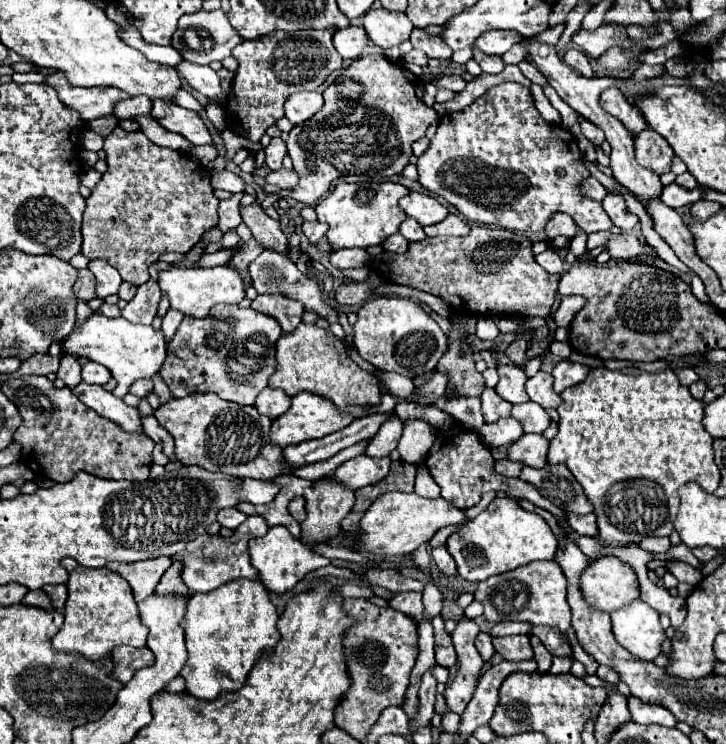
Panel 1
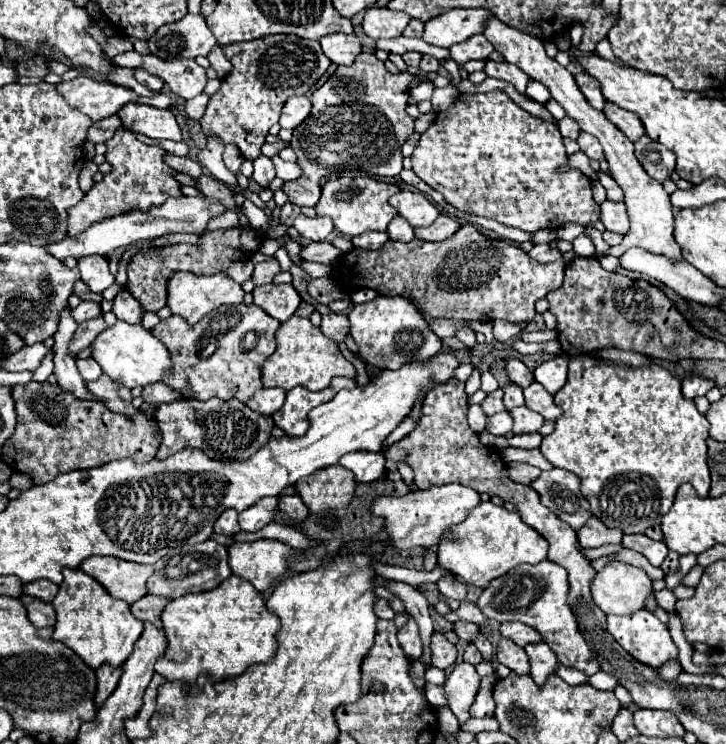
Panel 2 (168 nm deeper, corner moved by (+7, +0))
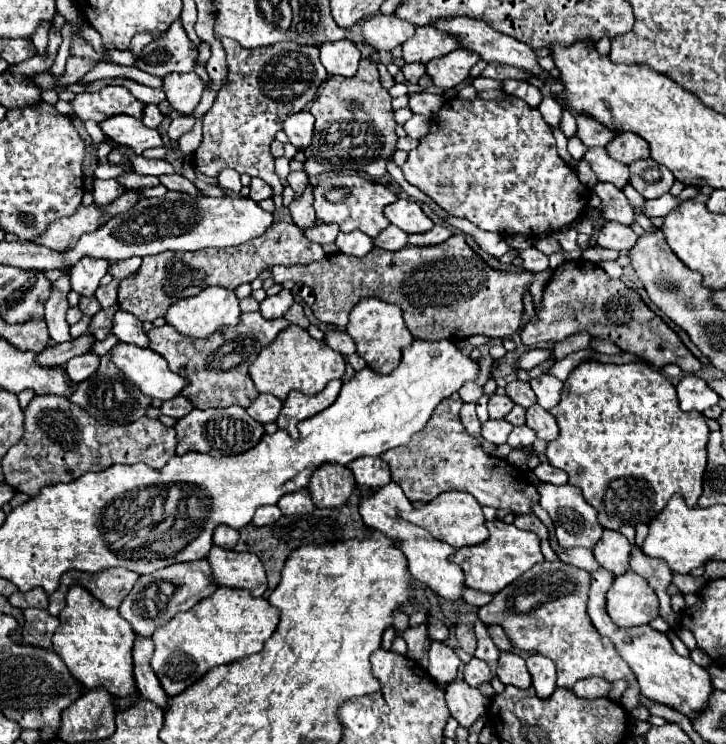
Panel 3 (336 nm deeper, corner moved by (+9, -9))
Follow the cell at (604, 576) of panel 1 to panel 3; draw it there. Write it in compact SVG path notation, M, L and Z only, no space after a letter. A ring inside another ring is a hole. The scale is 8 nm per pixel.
M625 572L621 576L615 576L611 588L607 590L607 614L617 626L641 626L649 624L653 618L659 616L659 598L655 590L635 572Z

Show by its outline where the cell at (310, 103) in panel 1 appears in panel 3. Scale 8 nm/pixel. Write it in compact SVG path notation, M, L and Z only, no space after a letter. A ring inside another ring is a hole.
M301 110L299 114L289 114L285 124L283 124L283 132L287 134L289 142L297 148L303 150L305 146L309 146L311 136L313 136L313 116L307 110Z

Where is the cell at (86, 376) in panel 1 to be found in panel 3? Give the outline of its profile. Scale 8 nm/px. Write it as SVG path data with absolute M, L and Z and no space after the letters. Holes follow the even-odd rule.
M81 354L77 358L71 358L67 364L65 364L65 370L69 374L69 378L73 382L83 382L87 378L91 378L99 368L99 356L97 354Z

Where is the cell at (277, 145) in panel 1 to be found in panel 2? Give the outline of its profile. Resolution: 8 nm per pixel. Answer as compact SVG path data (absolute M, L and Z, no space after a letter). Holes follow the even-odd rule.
M261 155L261 157L257 157L255 161L253 161L253 175L251 175L251 179L255 181L255 183L259 183L261 187L267 187L271 181L273 181L273 177L275 177L275 165L273 165L273 161L269 159L269 157L265 157L265 155Z

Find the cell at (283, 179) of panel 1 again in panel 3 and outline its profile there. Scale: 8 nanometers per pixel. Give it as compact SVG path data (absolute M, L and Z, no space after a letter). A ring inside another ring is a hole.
M303 170L291 172L289 178L287 178L287 182L289 182L289 186L295 190L295 194L301 194L301 192L305 190L305 186L307 186L307 174L305 174Z

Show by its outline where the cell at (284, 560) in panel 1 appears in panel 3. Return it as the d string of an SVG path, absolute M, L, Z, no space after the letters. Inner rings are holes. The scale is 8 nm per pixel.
M213 546L207 556L213 578L219 586L229 588L245 588L253 596L263 596L267 590L267 576L265 568L257 554L253 552L233 552L219 546Z

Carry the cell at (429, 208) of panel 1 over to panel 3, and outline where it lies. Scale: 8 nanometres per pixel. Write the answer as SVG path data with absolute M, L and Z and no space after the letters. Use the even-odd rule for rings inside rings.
M399 198L397 202L389 204L385 208L385 216L391 224L399 226L407 234L421 234L433 228L433 220L423 212L423 208L417 202L409 198Z

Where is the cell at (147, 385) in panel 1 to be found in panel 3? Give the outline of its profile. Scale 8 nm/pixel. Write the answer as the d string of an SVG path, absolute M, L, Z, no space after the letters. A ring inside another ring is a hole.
M177 396L177 398L171 398L171 400L165 400L163 404L161 404L161 414L165 414L165 416L173 416L173 418L183 418L185 414L189 414L191 410L193 410L193 404L187 400L187 398L183 398L183 396Z

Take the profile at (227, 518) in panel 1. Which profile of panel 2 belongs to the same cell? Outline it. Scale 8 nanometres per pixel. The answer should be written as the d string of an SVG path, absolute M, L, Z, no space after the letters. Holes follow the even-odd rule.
M227 509L225 513L221 513L221 517L215 521L215 533L221 535L235 535L239 533L241 527L237 523L237 511L235 509Z

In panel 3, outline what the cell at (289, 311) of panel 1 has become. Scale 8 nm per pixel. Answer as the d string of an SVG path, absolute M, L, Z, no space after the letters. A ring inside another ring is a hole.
M281 290L275 296L267 296L261 304L259 304L259 312L263 318L267 320L275 320L275 318L283 318L285 312L293 306L293 296L289 290Z

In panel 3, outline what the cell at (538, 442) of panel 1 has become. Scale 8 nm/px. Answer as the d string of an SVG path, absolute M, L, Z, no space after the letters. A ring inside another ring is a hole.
M541 462L537 468L535 468L535 476L543 482L551 482L551 484L565 484L567 482L567 474L547 462Z

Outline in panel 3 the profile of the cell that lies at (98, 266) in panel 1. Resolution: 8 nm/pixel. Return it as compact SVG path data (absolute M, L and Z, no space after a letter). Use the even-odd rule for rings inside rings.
M81 258L73 270L69 270L71 288L81 296L93 296L99 288L101 278L107 274L109 262L97 260L97 258Z

